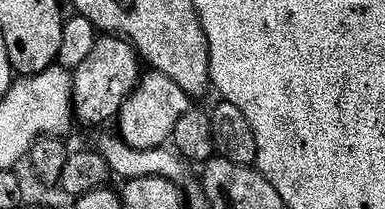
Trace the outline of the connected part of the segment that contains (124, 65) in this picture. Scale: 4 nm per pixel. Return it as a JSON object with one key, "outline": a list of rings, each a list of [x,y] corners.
{"outline":[[[112,35],[98,36],[95,47],[79,67],[72,70],[73,75],[73,104],[75,106],[76,116],[85,125],[105,125],[109,120],[120,118],[121,108],[125,100],[137,90],[143,76],[143,62],[137,56],[136,49],[130,41],[123,37],[115,37]]]}

